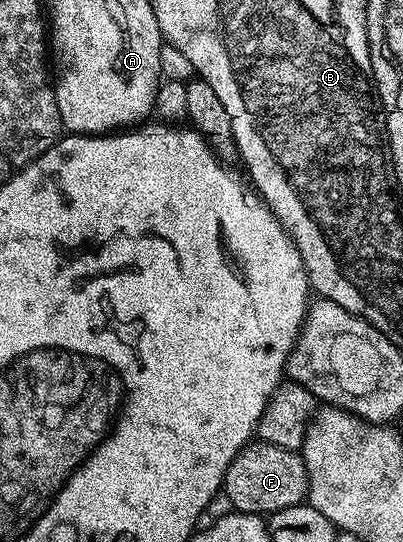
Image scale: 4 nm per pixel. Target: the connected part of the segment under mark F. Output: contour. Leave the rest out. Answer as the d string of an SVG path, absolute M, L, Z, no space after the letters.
M249 442L229 462L229 470L225 470L222 495L229 498L232 509L256 514L270 514L277 510L285 510L289 506L297 506L307 500L307 471L303 465L303 457L299 452L290 452L281 446Z

